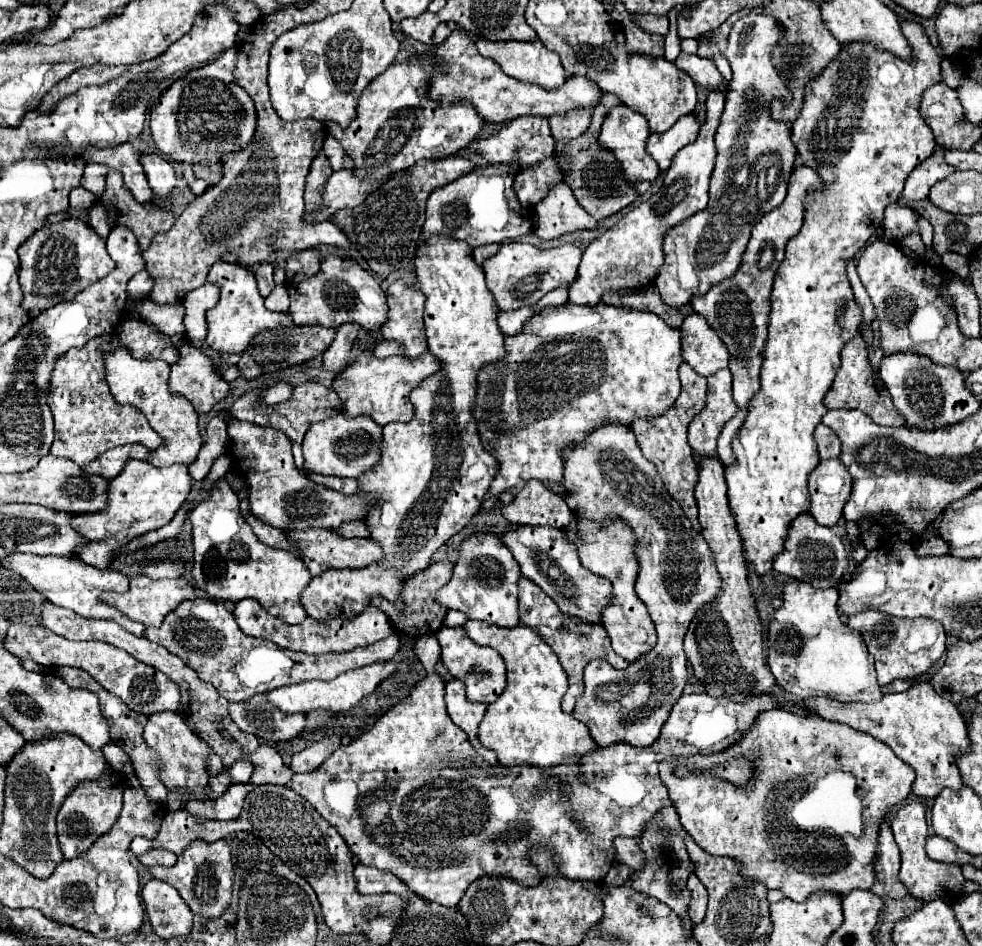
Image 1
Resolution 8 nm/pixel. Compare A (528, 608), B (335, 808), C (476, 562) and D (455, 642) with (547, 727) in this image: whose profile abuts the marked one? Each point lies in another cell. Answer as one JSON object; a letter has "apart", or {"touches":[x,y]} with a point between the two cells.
{"A":{"touches":[558,661]},"B":{"touches":[545,768]},"C":{"touches":[493,623]},"D":{"touches":[498,653]}}

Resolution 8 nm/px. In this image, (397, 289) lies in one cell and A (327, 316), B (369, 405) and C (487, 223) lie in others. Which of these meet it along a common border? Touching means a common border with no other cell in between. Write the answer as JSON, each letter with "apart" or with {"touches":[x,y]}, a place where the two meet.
{"A":{"touches":[387,310]},"B":{"touches":[416,356]},"C":"apart"}

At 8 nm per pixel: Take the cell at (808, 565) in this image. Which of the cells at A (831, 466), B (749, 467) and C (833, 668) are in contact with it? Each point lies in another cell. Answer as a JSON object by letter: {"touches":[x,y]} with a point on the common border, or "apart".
{"A":{"touches":[816,521]},"B":{"touches":[786,538]},"C":{"touches":[812,585]}}

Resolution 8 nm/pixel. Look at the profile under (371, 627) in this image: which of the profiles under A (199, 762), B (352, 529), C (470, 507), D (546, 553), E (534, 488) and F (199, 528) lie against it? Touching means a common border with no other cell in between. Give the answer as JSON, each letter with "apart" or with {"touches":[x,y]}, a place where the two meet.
{"A":"apart","B":"apart","C":{"touches":[338,617]},"D":"apart","E":"apart","F":{"touches":[268,611]}}

